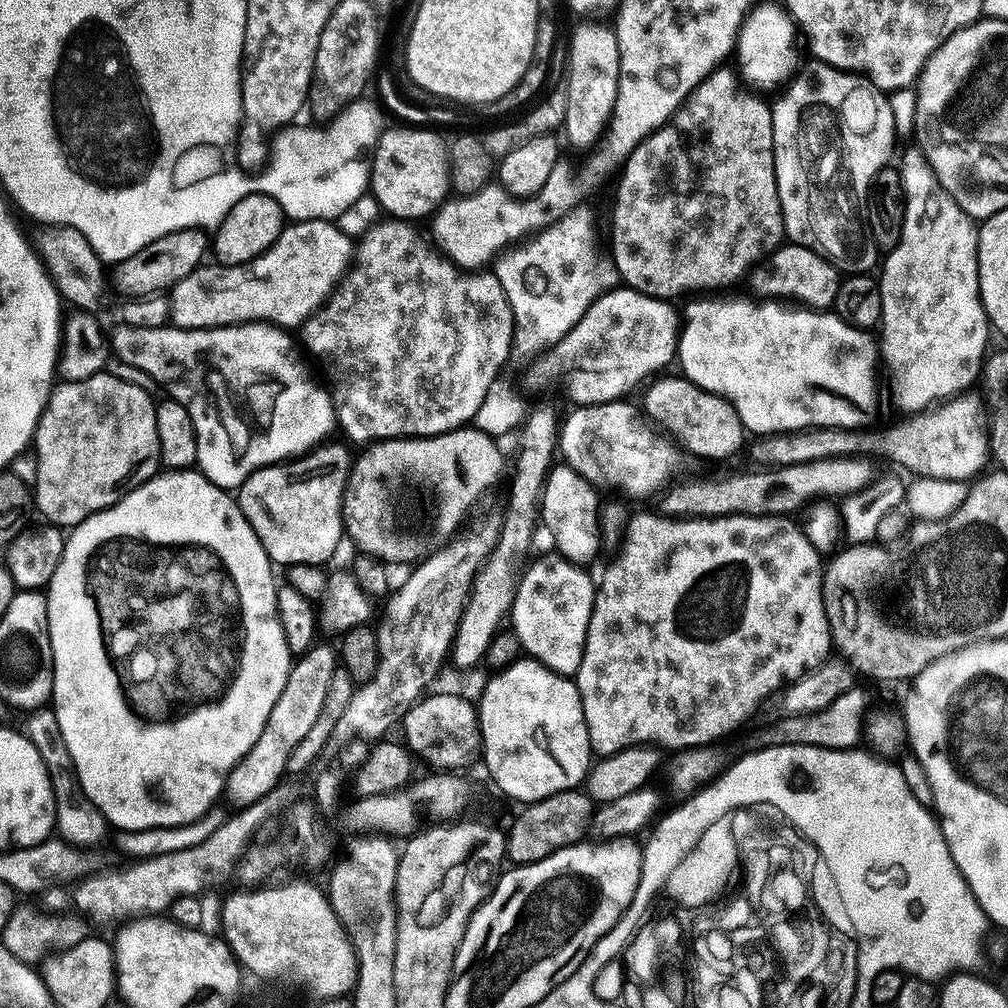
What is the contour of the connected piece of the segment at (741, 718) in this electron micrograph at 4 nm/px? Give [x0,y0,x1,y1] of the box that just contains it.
[574,512,834,757]

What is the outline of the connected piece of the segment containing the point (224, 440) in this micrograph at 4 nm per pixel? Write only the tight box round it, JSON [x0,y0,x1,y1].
[110,322,337,490]

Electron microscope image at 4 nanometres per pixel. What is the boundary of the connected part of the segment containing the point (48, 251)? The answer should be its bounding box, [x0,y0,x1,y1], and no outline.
[34,224,106,310]

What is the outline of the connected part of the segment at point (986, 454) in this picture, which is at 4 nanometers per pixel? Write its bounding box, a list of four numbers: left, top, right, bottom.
[879,395,990,482]

